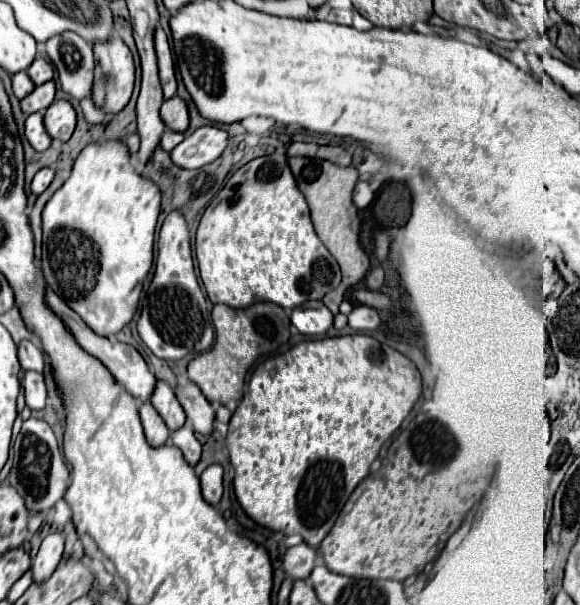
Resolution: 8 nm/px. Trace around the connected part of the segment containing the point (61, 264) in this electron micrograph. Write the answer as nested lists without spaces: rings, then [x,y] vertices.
[[[122,139],[90,143],[72,167],[72,175],[52,195],[42,211],[42,273],[48,287],[76,311],[84,323],[102,337],[122,331],[136,315],[142,283],[152,267],[154,231],[160,215],[160,189],[138,175],[130,163],[128,145]]]

